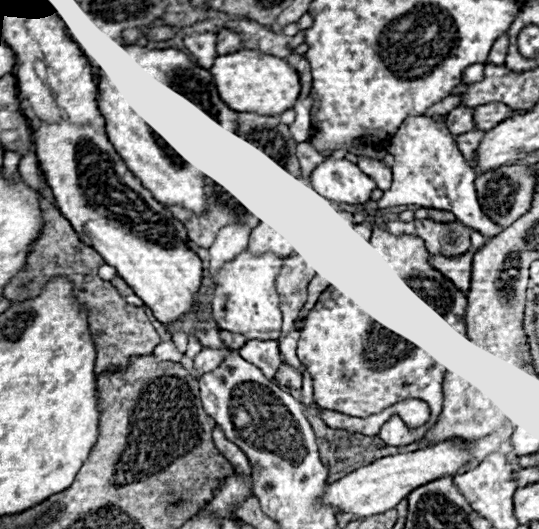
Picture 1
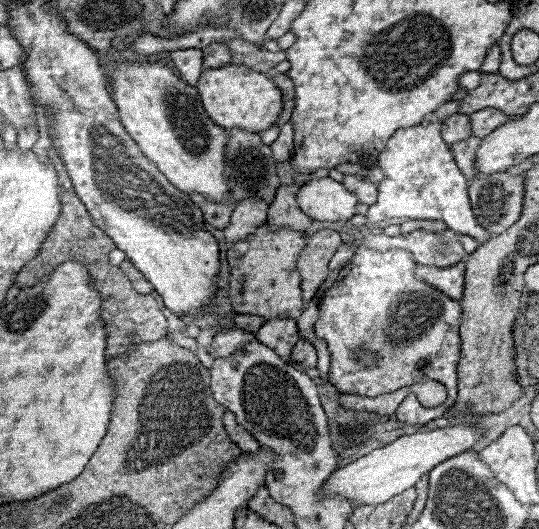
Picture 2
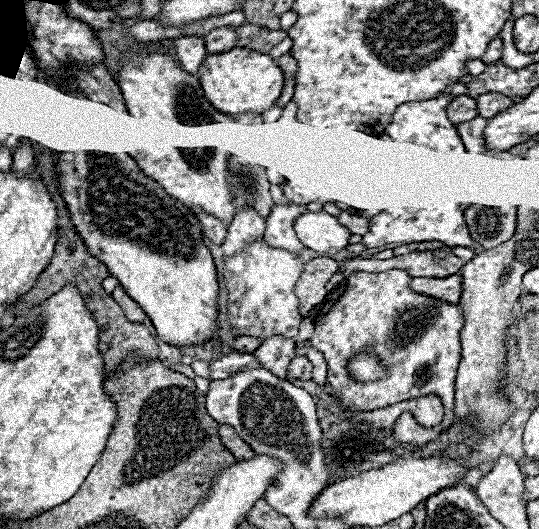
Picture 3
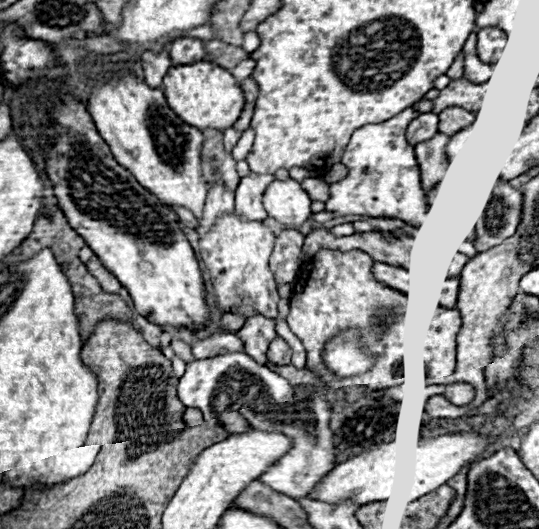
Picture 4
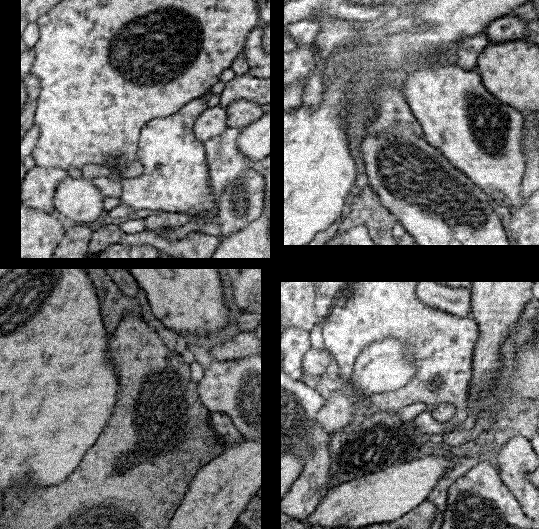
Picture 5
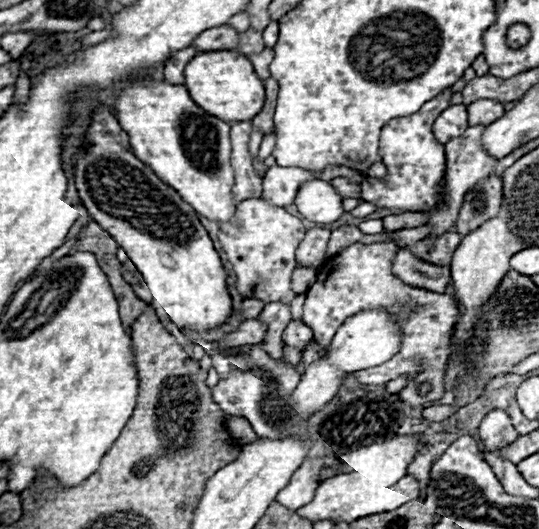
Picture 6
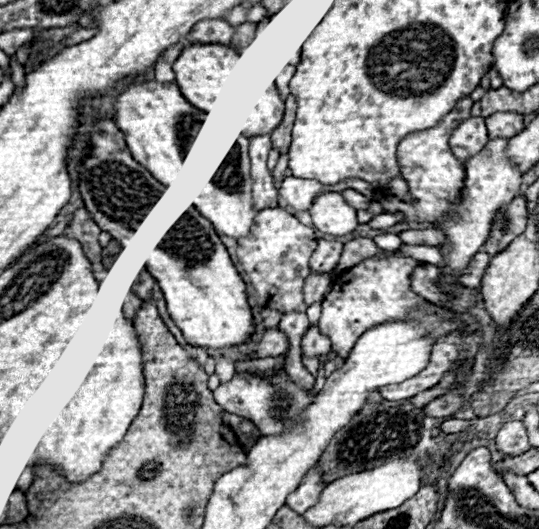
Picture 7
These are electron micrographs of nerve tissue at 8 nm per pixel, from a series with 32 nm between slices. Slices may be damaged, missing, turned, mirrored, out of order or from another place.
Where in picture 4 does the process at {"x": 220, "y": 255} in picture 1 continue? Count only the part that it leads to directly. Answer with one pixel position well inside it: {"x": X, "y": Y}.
{"x": 220, "y": 199}

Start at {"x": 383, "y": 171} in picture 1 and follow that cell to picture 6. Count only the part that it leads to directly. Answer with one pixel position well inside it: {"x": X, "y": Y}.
{"x": 346, "y": 189}

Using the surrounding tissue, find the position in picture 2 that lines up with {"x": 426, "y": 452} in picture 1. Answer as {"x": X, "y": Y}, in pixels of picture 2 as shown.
{"x": 445, "y": 430}

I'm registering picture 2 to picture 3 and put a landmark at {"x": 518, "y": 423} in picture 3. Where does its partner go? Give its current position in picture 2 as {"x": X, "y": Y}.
{"x": 522, "y": 400}

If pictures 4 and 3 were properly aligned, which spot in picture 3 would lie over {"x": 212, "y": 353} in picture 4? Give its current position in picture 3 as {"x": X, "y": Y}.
{"x": 233, "y": 372}

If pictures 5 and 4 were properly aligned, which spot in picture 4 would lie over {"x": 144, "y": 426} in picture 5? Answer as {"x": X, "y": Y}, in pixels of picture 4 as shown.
{"x": 125, "y": 423}

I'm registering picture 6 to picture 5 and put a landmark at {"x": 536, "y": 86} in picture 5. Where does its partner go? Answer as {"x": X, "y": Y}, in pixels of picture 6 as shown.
{"x": 243, "y": 98}

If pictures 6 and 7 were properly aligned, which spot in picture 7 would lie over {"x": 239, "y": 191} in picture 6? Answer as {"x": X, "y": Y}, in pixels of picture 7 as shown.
{"x": 256, "y": 204}

